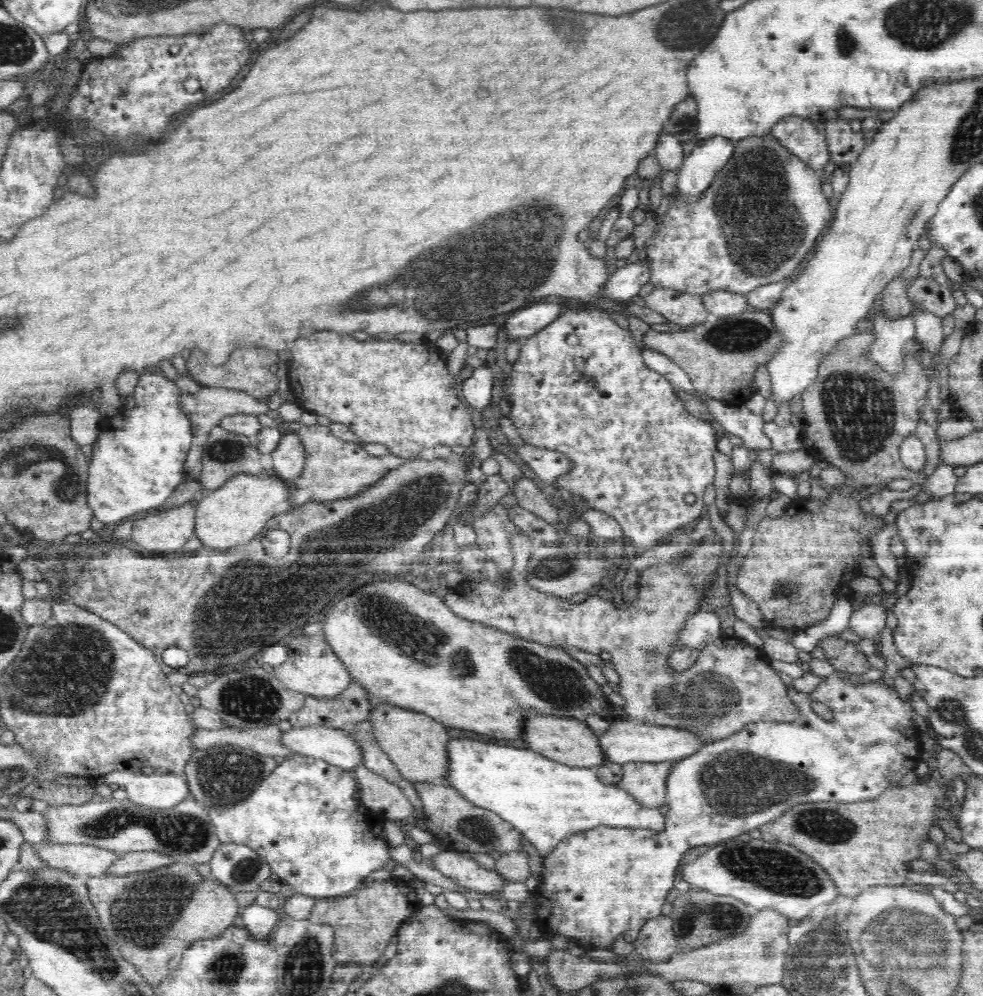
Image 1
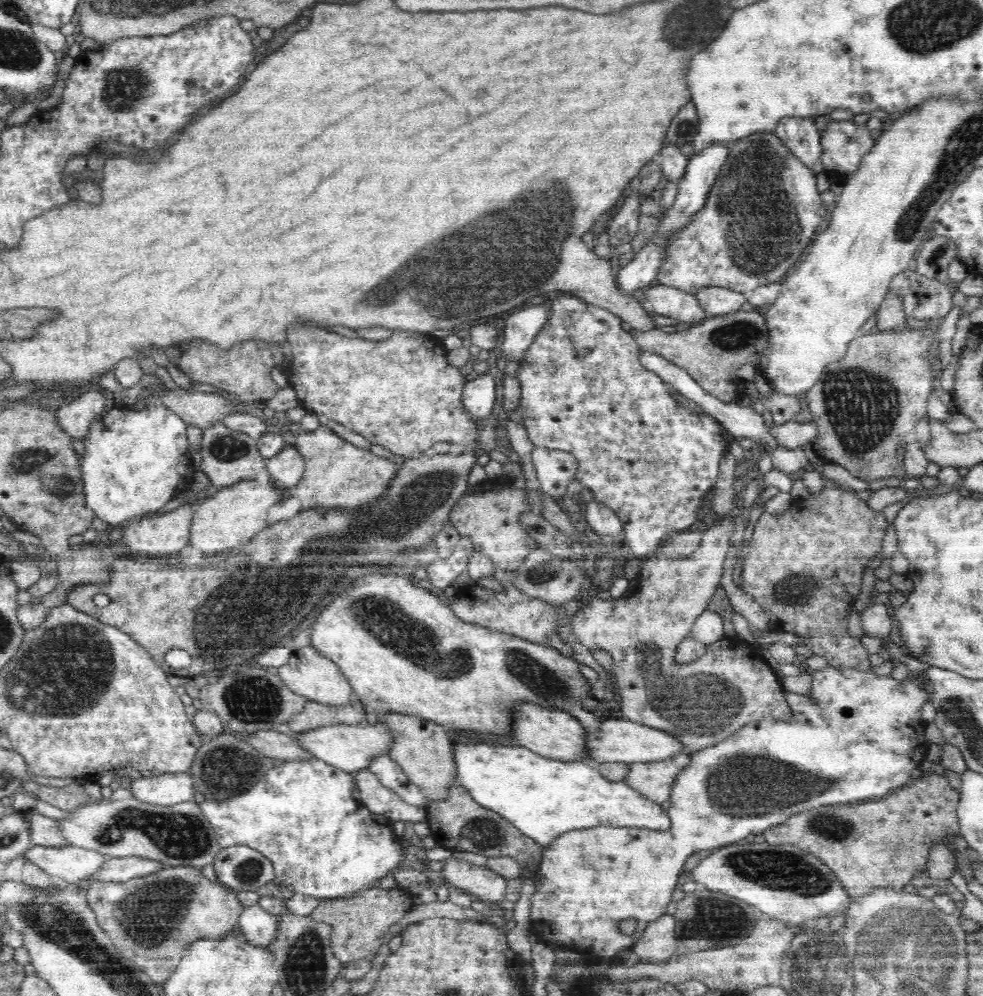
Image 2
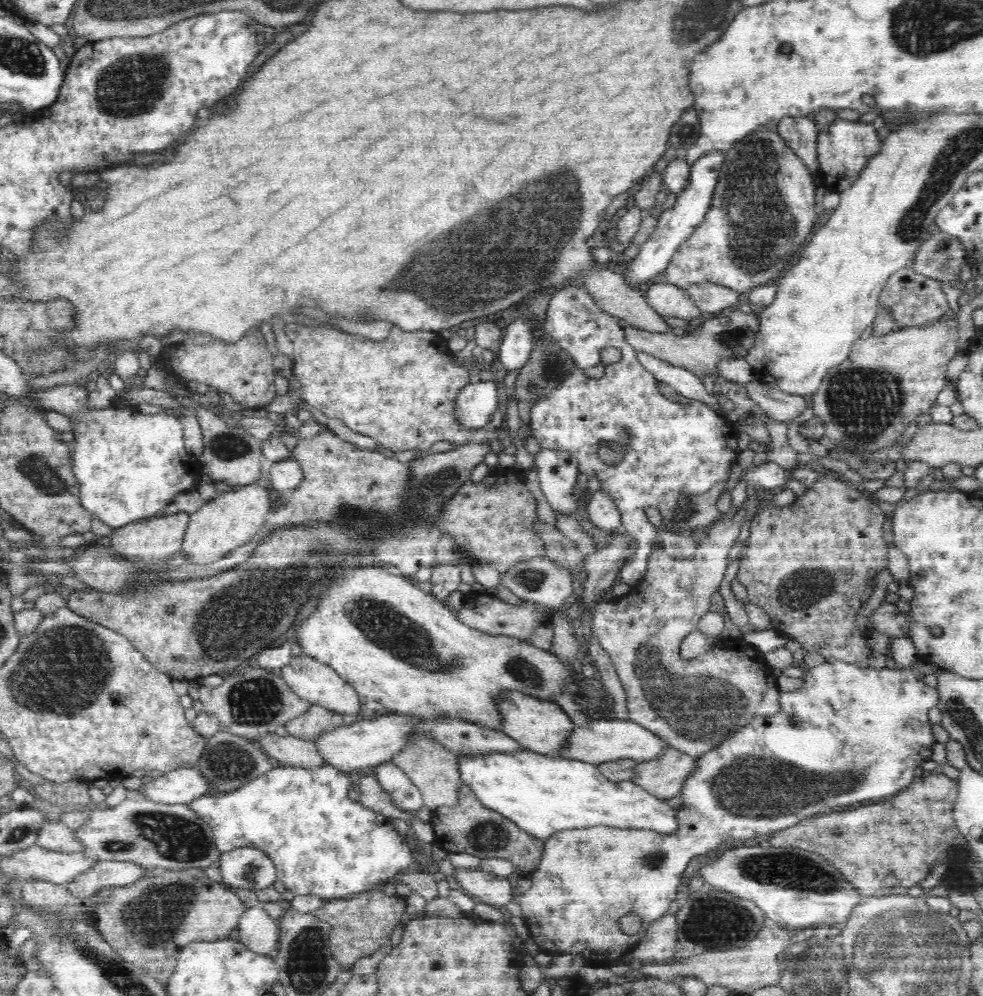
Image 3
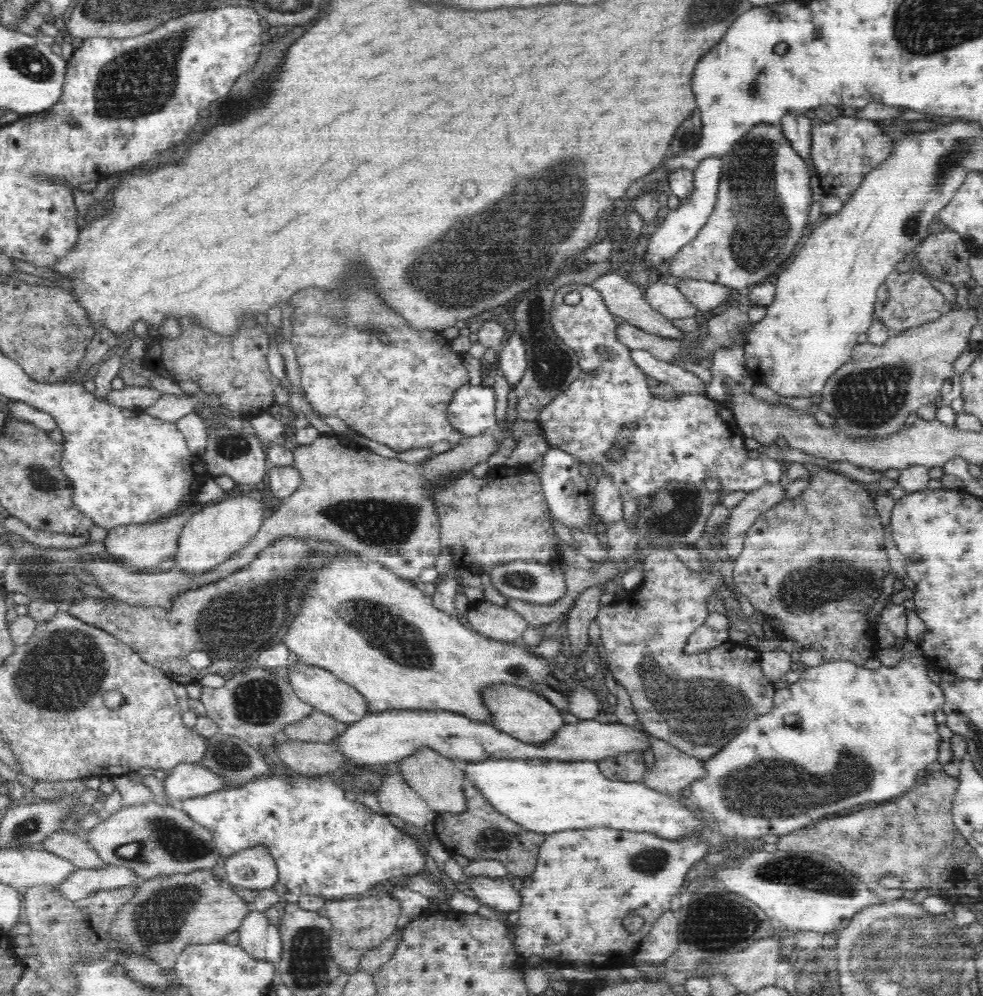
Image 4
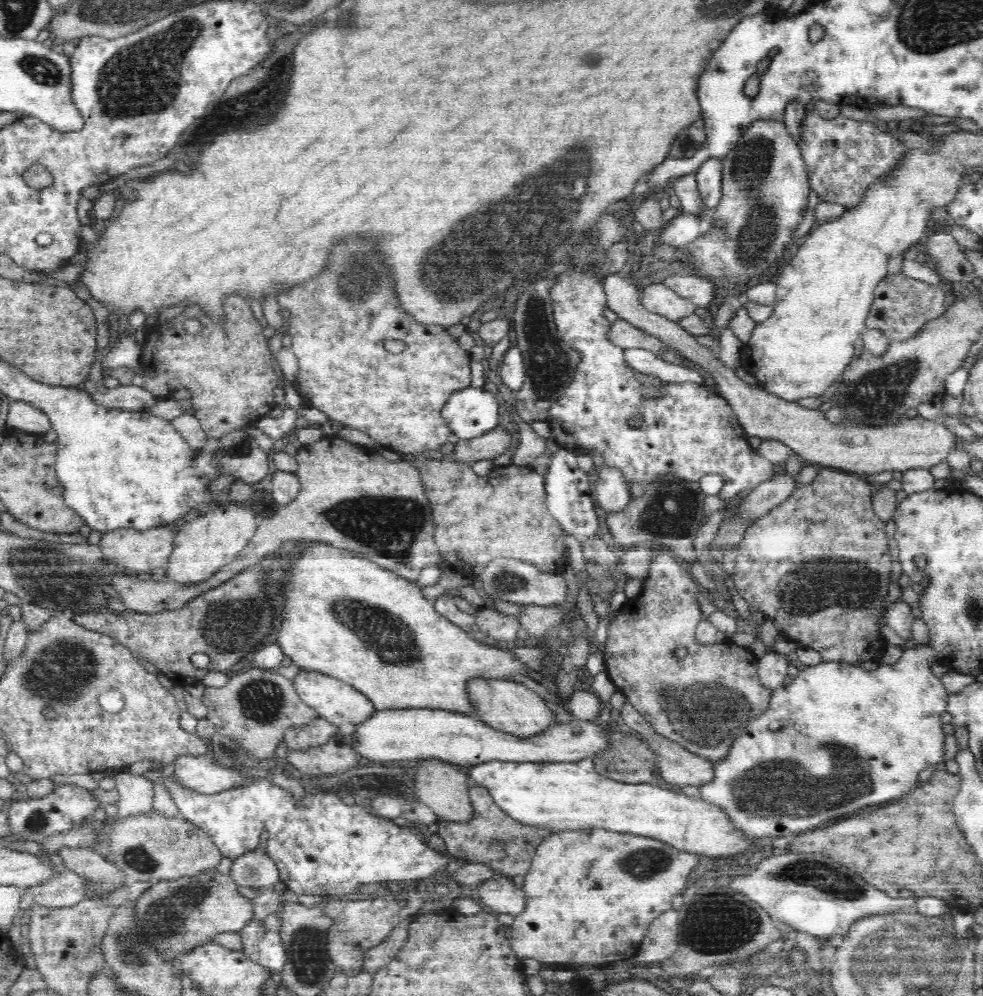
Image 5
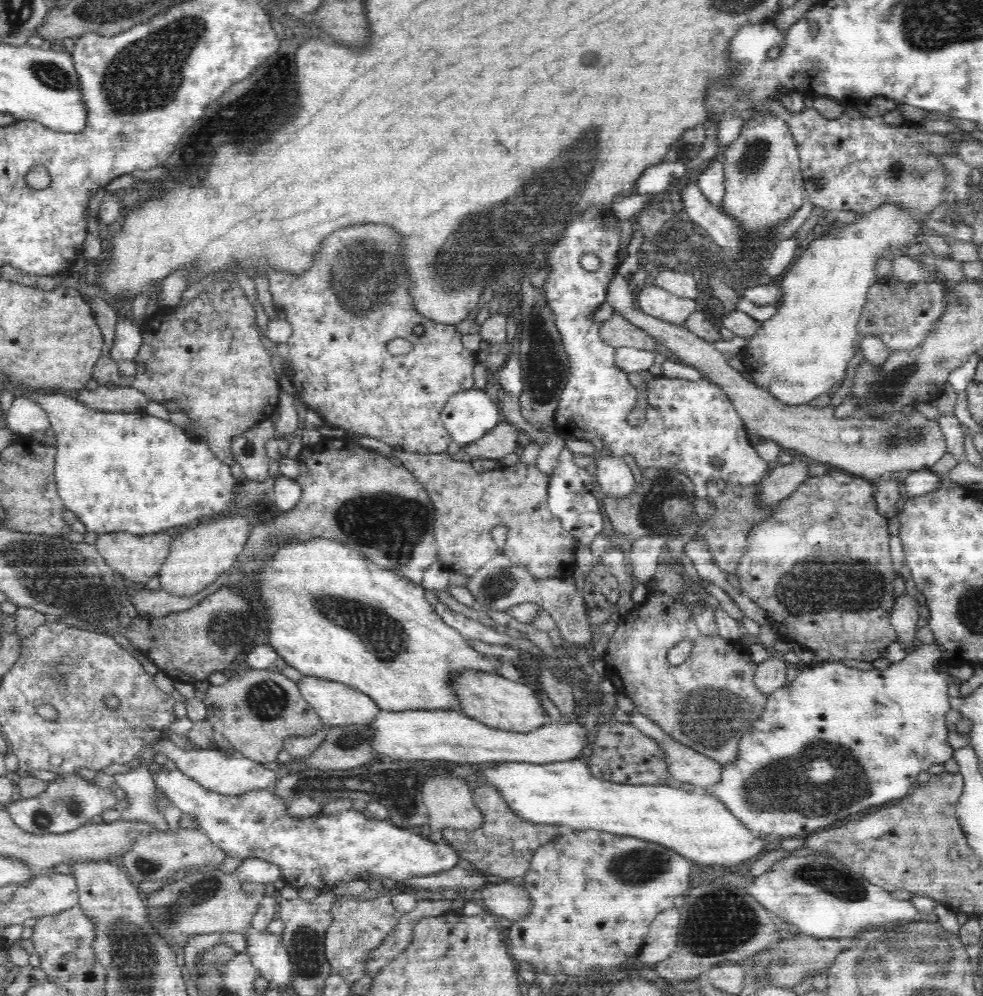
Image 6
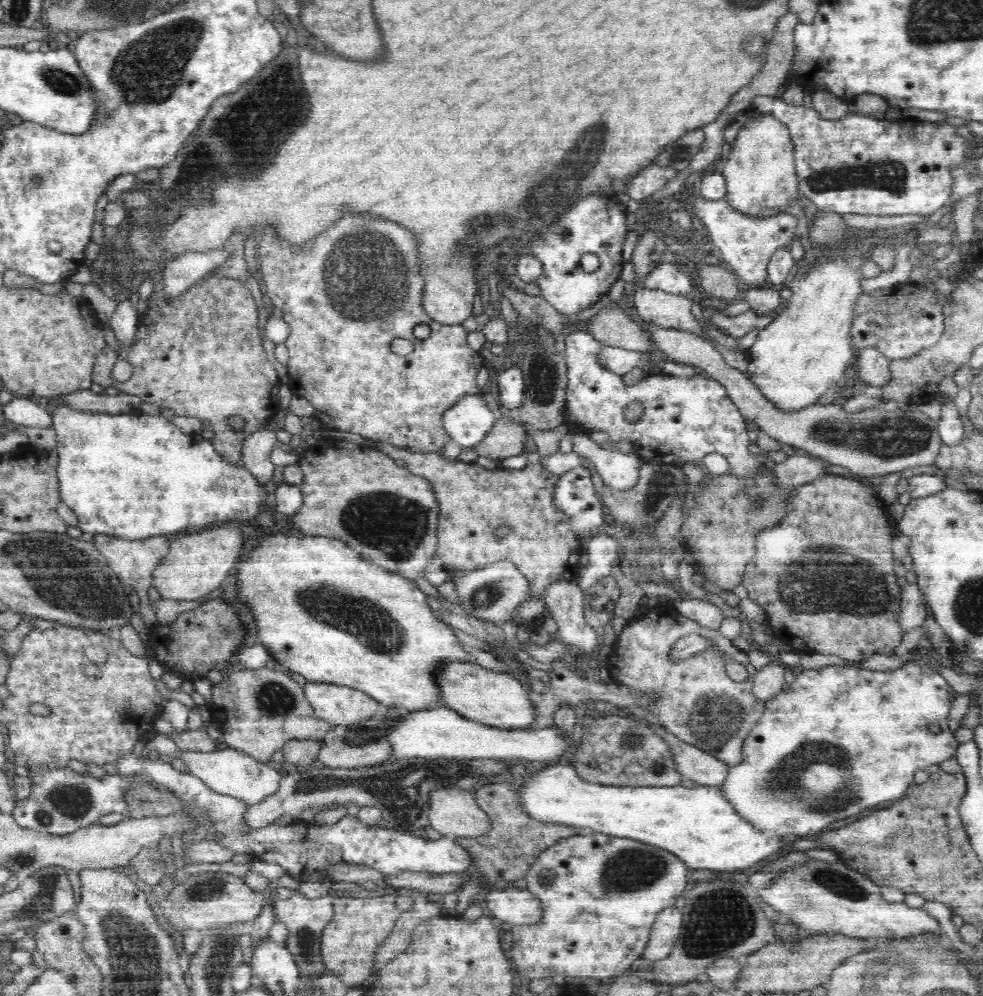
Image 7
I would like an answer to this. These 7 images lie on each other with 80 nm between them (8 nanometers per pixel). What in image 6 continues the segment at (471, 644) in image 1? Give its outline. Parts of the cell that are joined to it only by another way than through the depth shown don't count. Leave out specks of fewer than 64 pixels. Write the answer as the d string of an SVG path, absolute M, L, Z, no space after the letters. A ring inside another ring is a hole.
M312 538L310 542L302 544L292 542L280 548L272 564L260 572L260 592L270 614L268 644L272 644L274 651L288 666L302 675L354 687L373 698L382 711L460 710L492 728L520 733L544 726L549 718L540 705L534 687L498 675L495 666L500 660L483 658L458 631L445 624L425 599L424 590L421 583L378 566L336 540ZM322 586L326 588L326 596L318 606L314 596Z

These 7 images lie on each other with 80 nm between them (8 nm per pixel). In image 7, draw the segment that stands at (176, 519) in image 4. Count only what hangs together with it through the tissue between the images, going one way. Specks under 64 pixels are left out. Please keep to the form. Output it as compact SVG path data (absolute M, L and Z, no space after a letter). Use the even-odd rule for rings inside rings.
M95 535L94 546L106 559L109 567L118 575L120 582L127 588L133 588L140 600L140 614L147 629L159 625L156 613L149 601L148 588L153 586L151 573L162 562L162 559L169 553L169 544L172 538L166 535L150 537L149 539L130 540L115 538L110 535Z

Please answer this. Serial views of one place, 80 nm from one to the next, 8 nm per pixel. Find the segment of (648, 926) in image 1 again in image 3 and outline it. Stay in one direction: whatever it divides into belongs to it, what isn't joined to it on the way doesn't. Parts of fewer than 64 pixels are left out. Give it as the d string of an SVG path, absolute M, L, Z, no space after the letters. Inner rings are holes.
M666 913L664 916L661 916L650 924L644 938L640 940L640 944L637 944L638 948L634 948L634 956L640 958L646 964L664 963L672 960L679 942L679 937L676 936L677 930L678 926L675 915Z

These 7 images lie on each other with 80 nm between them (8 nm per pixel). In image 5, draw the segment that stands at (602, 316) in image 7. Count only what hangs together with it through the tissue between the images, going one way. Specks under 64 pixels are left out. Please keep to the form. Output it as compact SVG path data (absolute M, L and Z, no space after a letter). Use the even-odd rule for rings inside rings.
M618 319L611 323L606 338L623 349L644 349L660 356L668 351L666 345L655 336L630 324L627 320Z

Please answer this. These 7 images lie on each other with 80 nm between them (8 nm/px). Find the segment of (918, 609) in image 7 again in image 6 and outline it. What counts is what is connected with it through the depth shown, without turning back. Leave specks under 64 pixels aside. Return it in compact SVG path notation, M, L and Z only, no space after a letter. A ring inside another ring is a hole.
M906 592L896 600L893 611L890 612L890 625L898 632L898 639L911 643L917 634L917 624L920 604L916 596L911 597Z

